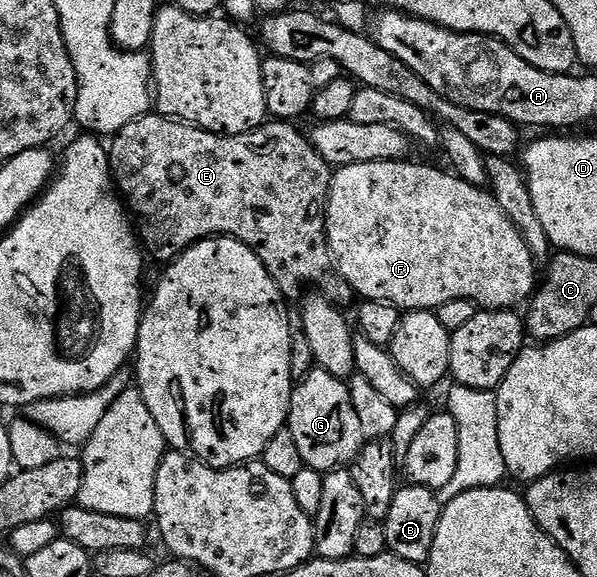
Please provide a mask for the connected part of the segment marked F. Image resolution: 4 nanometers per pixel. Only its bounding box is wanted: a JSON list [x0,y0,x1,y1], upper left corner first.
[324,159,538,312]

